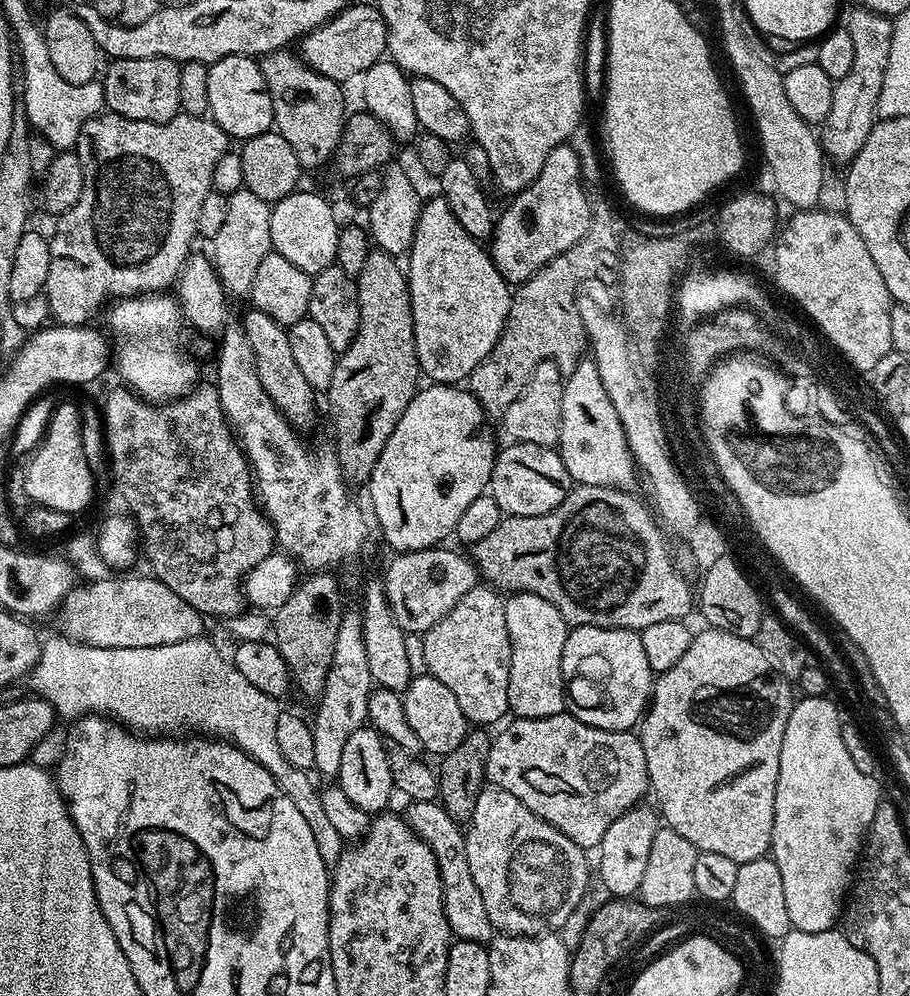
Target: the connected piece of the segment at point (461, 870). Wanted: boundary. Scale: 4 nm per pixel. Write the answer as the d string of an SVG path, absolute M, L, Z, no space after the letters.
M413 800L407 805L406 819L410 827L430 846L438 862L444 891L444 909L446 922L456 940L469 940L487 945L493 939L494 929L490 914L486 914L486 902L474 883L474 874L470 874L470 862L466 862L465 833L461 825L452 820L444 805L436 800Z

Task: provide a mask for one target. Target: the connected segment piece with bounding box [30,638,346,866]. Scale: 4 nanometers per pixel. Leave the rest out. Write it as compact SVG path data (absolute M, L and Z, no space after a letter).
M57 638L58 640L45 639L42 644L40 661L38 665L30 673L30 681L32 680L31 690L37 697L54 698L58 705L58 712L61 717L72 716L71 718L83 718L89 714L99 714L107 716L121 724L129 730L139 730L144 734L176 734L179 728L201 728L201 733L211 733L213 737L223 738L225 741L231 742L240 748L247 756L254 758L261 766L269 772L278 782L278 786L290 798L290 802L294 802L294 806L298 806L298 810L302 810L302 818L306 818L306 822L310 826L310 831L314 833L314 842L318 842L318 854L322 854L322 862L329 866L334 866L338 862L338 858L346 847L346 841L343 836L338 834L338 830L334 830L334 826L330 823L326 810L322 810L323 795L317 794L312 796L312 792L308 789L307 771L290 766L286 762L286 758L282 758L282 750L278 750L277 741L277 723L278 714L282 708L273 697L267 696L262 690L258 690L258 686L250 686L250 682L246 682L246 678L242 678L242 674L236 669L235 663L231 659L228 660L211 644L207 638L199 638L178 642L174 645L146 646L140 649L100 649L92 645L80 644L78 641L67 640L65 638Z

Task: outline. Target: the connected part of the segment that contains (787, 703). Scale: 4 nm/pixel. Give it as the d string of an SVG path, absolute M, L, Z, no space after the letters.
M705 627L703 631L697 631L693 635L690 650L682 654L679 662L670 666L670 670L661 672L655 677L650 703L638 725L638 735L642 742L642 750L646 750L646 770L650 792L653 797L656 795L656 800L660 803L658 812L663 823L678 834L682 834L682 838L686 838L686 842L690 842L699 851L722 854L735 864L745 864L751 860L757 860L759 856L768 856L772 846L778 762L782 754L782 734L786 734L786 722L790 718L794 703L793 685L777 671L767 654L756 645L755 639L747 640L738 634L730 634L726 630L717 628Z

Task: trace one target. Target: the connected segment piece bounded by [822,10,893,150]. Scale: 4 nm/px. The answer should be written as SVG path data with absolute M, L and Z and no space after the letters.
M856 10L853 13L846 21L846 27L854 41L854 66L850 69L850 74L846 74L846 78L837 80L834 84L834 102L830 102L830 114L822 125L822 144L828 150L855 150L866 142L870 130L878 123L876 107L886 78L886 66L890 62L893 21L877 12Z

